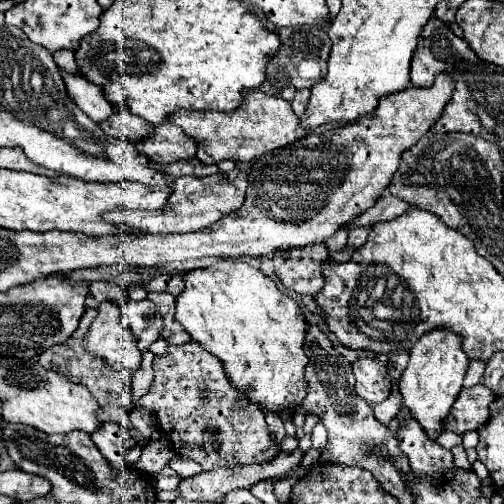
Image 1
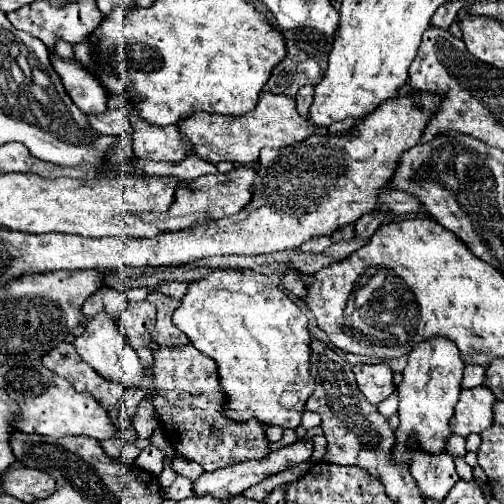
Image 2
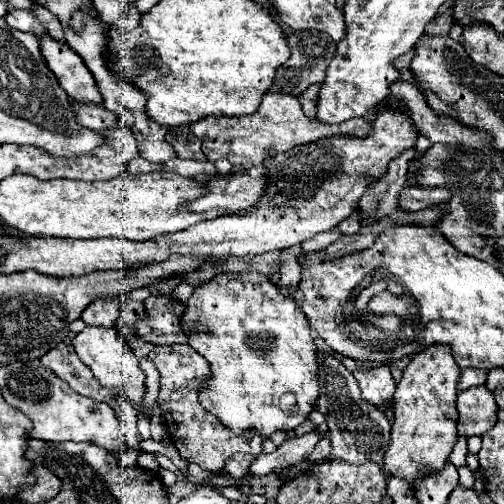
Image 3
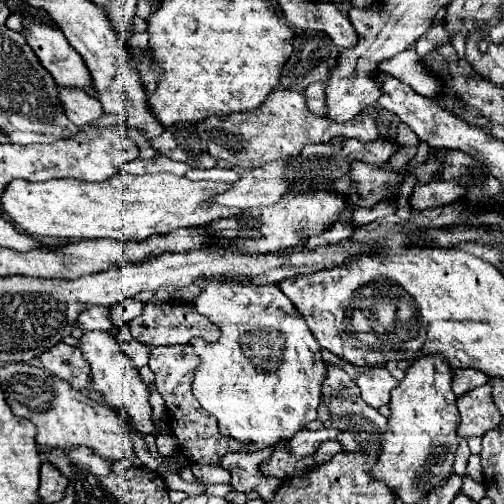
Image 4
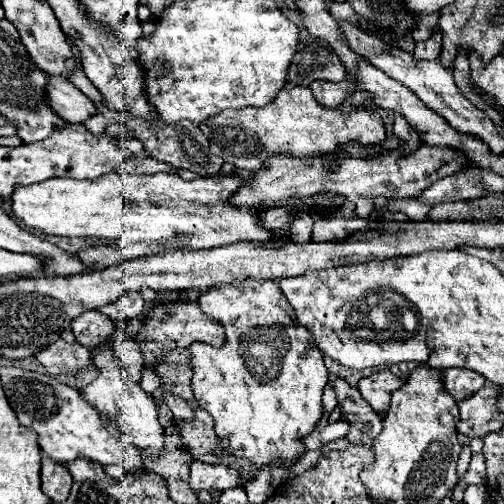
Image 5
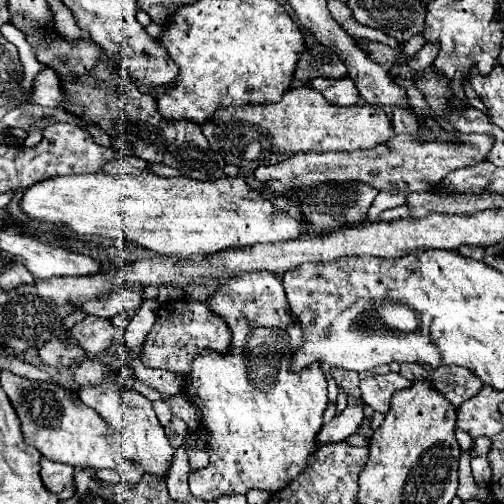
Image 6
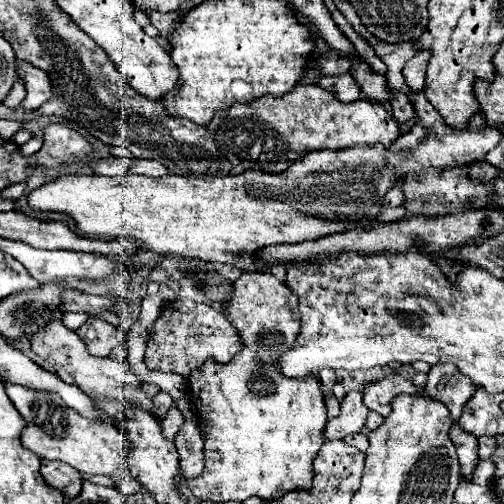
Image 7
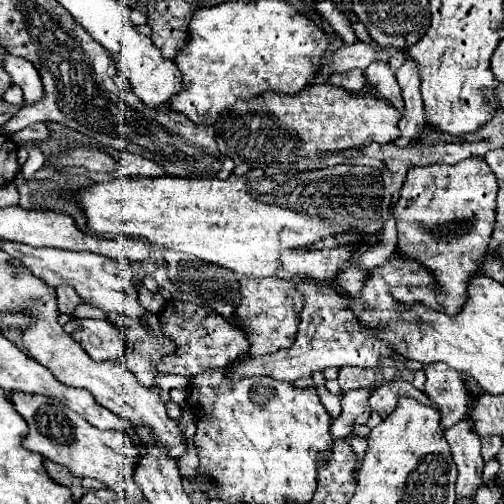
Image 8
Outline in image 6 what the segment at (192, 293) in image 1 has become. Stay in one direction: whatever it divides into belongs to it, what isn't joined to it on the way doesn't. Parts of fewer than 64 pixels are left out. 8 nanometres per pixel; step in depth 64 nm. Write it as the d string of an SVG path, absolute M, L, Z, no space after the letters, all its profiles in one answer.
M252 272L232 278L206 300L206 306L228 324L232 346L224 354L212 350L200 352L192 362L192 372L186 376L186 394L200 410L200 420L212 436L208 444L210 464L204 470L190 472L190 492L202 500L216 500L230 492L246 494L250 488L276 492L306 468L308 456L316 450L314 438L328 406L322 364L310 364L300 372L292 372L292 354L302 344L302 330L288 306L280 278L268 272Z

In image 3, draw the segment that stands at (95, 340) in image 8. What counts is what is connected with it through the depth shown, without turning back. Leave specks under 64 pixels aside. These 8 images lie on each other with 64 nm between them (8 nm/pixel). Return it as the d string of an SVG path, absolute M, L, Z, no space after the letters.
M96 300L96 304L88 304L88 308L82 312L82 320L86 324L98 324L98 326L114 326L122 308L120 300Z

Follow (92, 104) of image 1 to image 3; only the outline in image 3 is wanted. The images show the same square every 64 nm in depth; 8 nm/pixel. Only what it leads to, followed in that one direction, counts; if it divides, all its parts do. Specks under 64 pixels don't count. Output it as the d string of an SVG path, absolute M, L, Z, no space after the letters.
M50 36L40 38L40 46L48 68L56 74L60 86L74 102L102 106L102 94L96 86L96 80L76 52L58 44Z

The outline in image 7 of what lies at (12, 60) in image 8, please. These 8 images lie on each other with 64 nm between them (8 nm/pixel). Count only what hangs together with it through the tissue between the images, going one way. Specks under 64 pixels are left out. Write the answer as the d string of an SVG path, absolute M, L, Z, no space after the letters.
M18 60L18 76L26 80L26 98L22 102L24 108L40 108L42 104L46 104L50 98L52 98L52 80L48 76L48 72L24 62L24 60Z

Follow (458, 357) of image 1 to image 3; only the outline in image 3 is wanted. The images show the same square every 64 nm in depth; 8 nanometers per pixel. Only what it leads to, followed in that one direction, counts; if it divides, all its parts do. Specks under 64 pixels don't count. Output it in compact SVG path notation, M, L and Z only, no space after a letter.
M440 344L416 352L404 370L394 394L394 424L392 440L384 456L384 472L412 482L418 474L434 472L444 466L456 434L456 396L460 382L460 366L452 360L452 352Z

